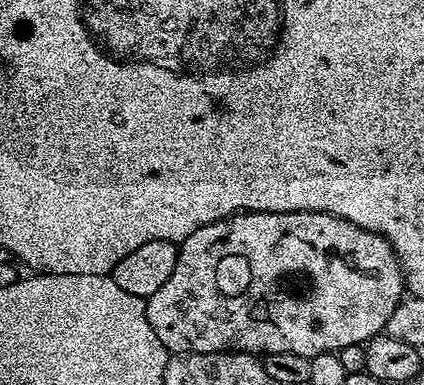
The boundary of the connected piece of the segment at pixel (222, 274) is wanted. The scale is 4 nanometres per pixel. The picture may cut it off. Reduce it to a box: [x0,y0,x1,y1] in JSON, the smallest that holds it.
[146,210,404,359]

